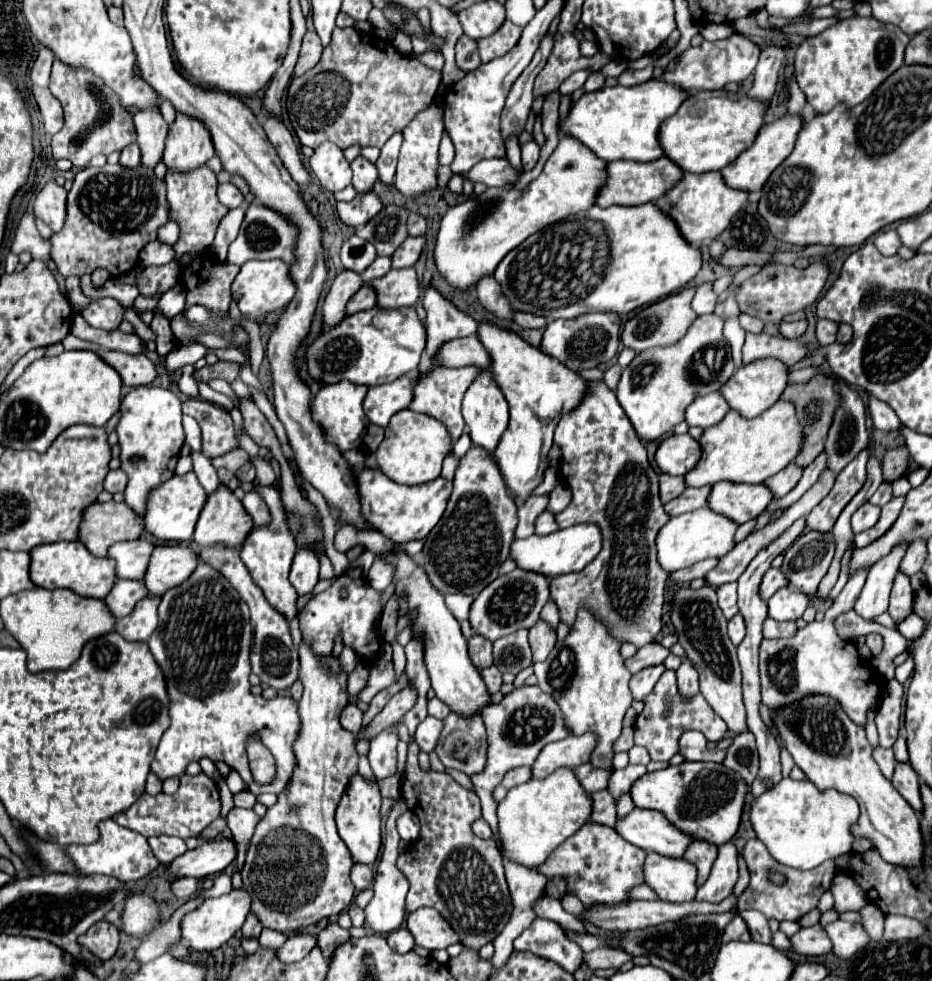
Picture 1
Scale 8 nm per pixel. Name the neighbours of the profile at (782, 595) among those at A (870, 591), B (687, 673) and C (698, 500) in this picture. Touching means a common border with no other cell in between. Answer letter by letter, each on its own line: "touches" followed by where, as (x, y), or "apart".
A: apart
B: apart
C: apart

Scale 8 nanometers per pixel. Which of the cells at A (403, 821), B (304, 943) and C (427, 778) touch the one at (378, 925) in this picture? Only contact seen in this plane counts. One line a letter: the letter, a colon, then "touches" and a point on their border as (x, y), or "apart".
A: touches (396, 826)
B: apart
C: touches (408, 883)

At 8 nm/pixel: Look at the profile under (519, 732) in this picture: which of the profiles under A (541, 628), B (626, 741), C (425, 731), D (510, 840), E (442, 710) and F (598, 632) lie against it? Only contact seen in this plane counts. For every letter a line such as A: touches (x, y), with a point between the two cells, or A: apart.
A: apart
B: apart
C: apart
D: touches (497, 818)
E: apart
F: touches (555, 704)

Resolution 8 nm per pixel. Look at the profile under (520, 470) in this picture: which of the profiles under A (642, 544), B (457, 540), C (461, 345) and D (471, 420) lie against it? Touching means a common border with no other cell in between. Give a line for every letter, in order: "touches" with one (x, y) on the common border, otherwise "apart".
A: touches (578, 400)
B: touches (503, 481)
C: touches (485, 348)
D: touches (507, 406)

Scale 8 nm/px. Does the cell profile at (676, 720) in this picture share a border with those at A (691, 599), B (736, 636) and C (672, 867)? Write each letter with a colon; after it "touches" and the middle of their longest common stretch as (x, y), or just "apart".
A: touches (714, 709)
B: apart
C: apart

